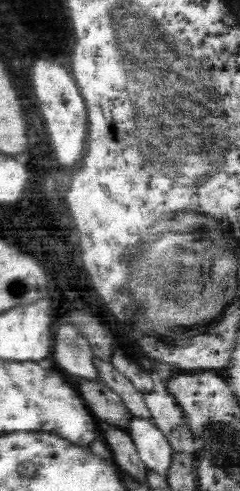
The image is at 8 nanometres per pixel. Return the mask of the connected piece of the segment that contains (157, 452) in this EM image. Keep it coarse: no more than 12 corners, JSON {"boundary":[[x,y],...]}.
{"boundary":[[131,416],[124,430],[148,470],[167,474],[172,448],[150,419]]}

